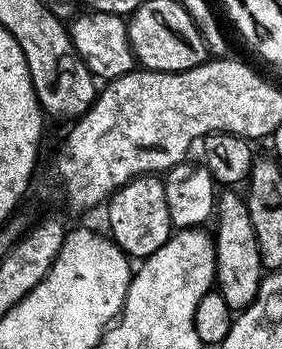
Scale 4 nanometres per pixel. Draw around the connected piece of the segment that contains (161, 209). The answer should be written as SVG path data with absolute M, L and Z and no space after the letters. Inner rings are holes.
M154 174L144 175L131 180L120 187L106 204L107 223L111 226L110 238L115 240L127 256L132 260L142 261L149 258L173 234L171 222L171 206L165 202L163 179Z

